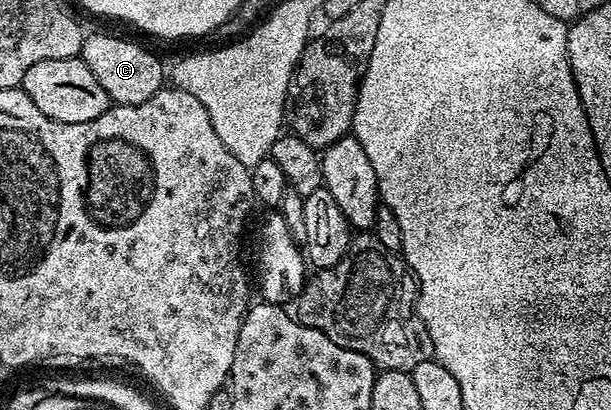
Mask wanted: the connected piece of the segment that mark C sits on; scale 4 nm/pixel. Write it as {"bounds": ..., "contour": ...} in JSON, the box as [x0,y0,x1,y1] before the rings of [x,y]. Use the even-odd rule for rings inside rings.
{"bounds":[81,32,164,105],"contour":[[[88,32],[83,39],[81,60],[97,78],[97,83],[116,105],[136,105],[149,99],[164,88],[163,65],[143,45],[127,37],[114,37],[111,33]]]}

